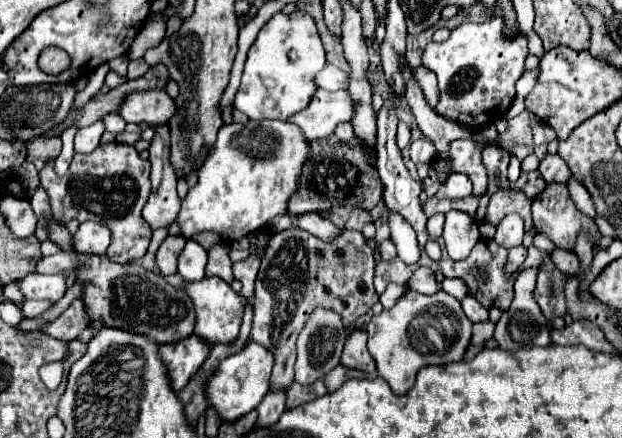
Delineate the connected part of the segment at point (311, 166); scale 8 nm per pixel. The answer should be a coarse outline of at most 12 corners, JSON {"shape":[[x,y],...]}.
{"shape":[[313,140],[289,214],[371,210],[381,180],[357,142]]}

